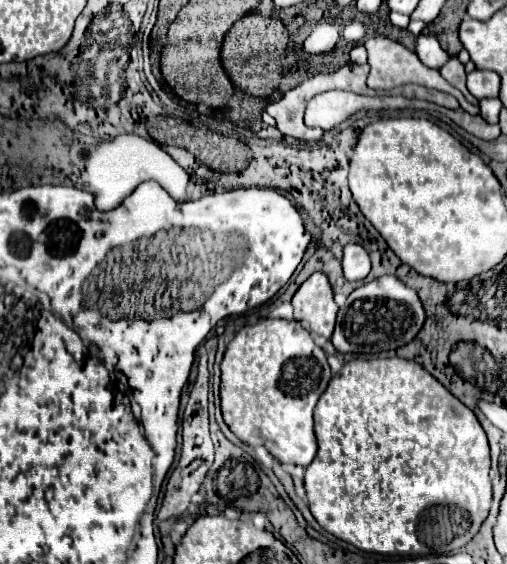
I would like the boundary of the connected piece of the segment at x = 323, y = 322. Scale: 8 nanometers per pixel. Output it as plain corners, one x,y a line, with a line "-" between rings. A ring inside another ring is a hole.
314,272
294,294
294,320
306,320
314,334
330,338
336,322
338,306
332,298
332,288
322,272

